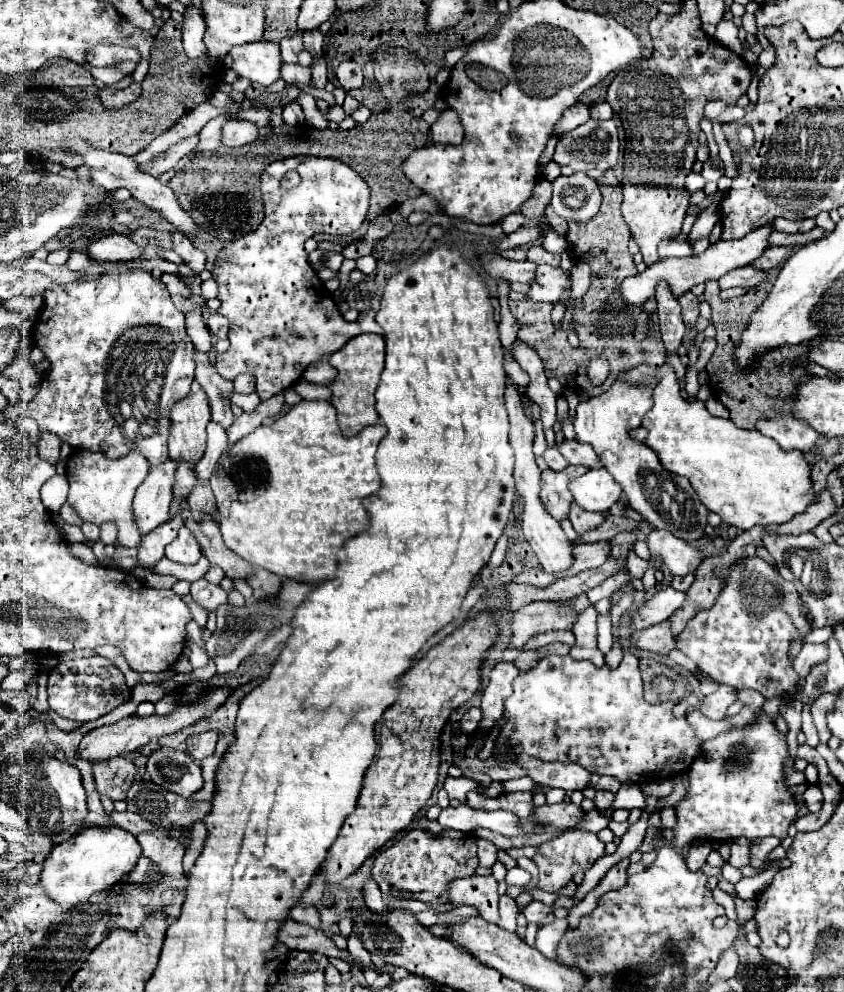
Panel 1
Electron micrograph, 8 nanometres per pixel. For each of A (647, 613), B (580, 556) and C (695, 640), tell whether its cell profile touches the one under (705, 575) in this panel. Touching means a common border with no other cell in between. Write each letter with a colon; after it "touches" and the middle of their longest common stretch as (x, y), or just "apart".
A: touches (680, 606)
B: apart
C: touches (717, 595)

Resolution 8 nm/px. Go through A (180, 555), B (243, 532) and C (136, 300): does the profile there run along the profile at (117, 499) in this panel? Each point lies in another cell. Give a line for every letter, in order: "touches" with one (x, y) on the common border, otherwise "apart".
A: apart
B: apart
C: touches (118, 457)

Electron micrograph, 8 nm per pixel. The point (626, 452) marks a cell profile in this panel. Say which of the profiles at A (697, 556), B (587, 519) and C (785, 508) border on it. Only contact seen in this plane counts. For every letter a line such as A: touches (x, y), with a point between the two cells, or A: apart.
A: touches (679, 537)
B: apart
C: touches (677, 475)

